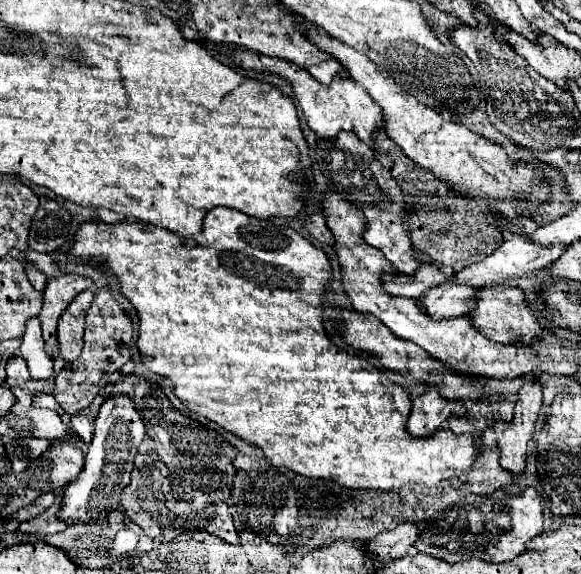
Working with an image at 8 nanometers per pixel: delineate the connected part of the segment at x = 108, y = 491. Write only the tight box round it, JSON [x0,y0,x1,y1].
[58,394,144,556]

